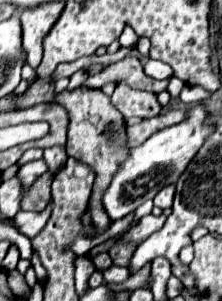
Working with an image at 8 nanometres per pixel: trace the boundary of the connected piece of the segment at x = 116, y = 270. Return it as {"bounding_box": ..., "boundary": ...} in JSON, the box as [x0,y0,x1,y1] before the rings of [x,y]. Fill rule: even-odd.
{"bounding_box":[103,264,129,284],"boundary":[[[113,264],[113,266],[109,266],[107,270],[103,270],[103,280],[105,280],[107,284],[121,284],[121,282],[125,282],[127,278],[129,278],[129,270],[127,270],[125,266]]]}

